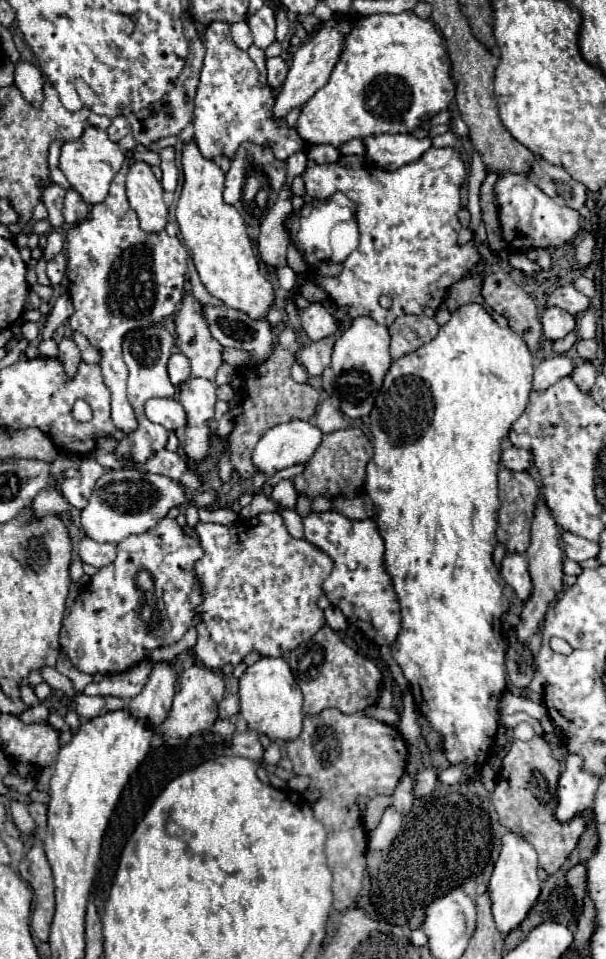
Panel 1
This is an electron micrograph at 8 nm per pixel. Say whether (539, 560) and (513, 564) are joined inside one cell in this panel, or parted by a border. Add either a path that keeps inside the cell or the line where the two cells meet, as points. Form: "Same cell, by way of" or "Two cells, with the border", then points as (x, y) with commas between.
Two cells, with the border (523, 603), (528, 601), (533, 591), (533, 583), (532, 578), (530, 577), (530, 572), (528, 569), (529, 563), (526, 555)

